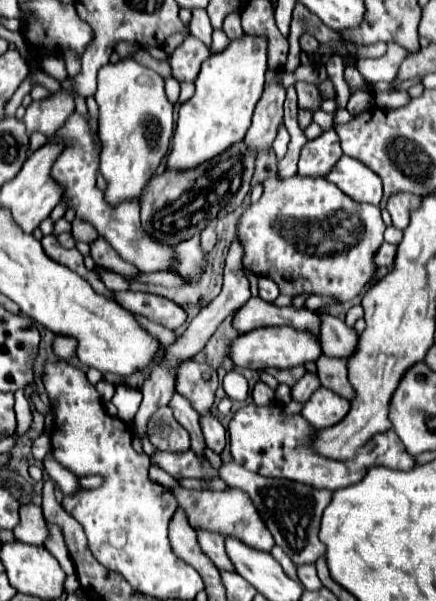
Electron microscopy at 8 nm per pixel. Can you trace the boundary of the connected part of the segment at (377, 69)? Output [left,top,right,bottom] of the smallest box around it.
[357,44,407,84]

